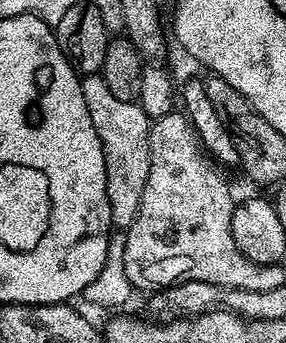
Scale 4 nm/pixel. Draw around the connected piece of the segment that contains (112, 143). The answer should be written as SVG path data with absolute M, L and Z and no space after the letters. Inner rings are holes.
M99 74L85 75L80 85L82 98L86 98L86 110L90 110L94 130L98 130L104 147L112 223L117 229L126 230L142 206L142 194L150 178L150 117L139 103L122 102L122 98L117 98Z

